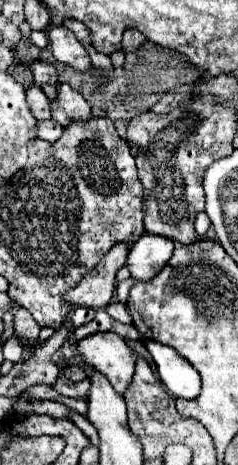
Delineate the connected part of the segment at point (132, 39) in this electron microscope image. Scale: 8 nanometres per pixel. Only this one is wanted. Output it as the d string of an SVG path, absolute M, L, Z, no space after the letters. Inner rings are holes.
M126 28L124 36L122 36L122 50L124 50L124 52L132 52L132 50L136 50L142 42L144 42L144 36L142 36L138 30Z

